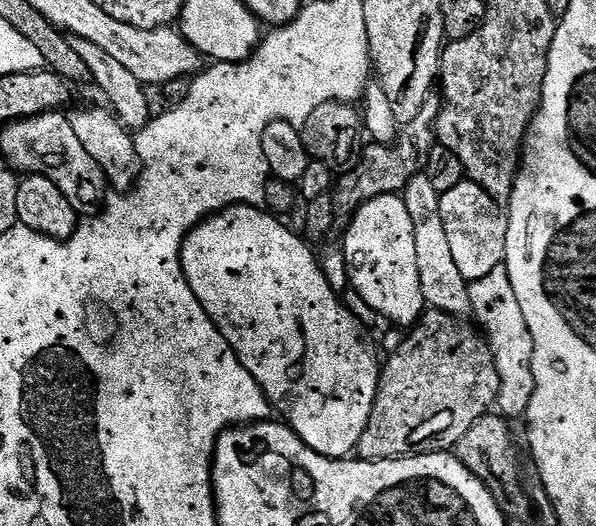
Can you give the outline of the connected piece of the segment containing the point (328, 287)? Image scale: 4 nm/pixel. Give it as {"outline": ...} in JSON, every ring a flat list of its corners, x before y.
{"outline":[[229,205,188,232,180,262,198,303,222,331,242,367,254,375,273,410,318,455,344,459,355,454,358,439,370,423,381,366,360,338,362,328,356,317,332,290,333,282,324,274,321,258,312,254,313,246,280,221,255,205]]}

